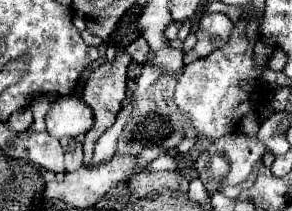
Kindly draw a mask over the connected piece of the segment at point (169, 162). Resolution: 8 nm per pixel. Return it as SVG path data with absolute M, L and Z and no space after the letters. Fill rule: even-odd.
M164 152L156 160L152 160L148 168L150 170L176 170L176 166L178 166L178 156L172 156L172 154Z

